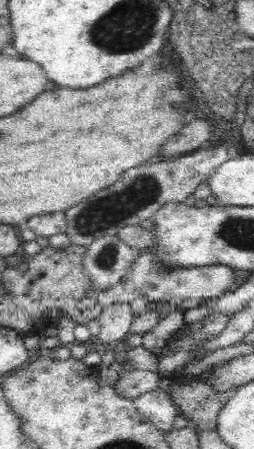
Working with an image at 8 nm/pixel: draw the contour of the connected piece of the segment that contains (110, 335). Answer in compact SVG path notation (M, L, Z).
M115 303L107 309L101 310L98 318L101 331L94 338L102 351L119 344L121 338L128 335L134 321L134 313L129 309L129 303Z

